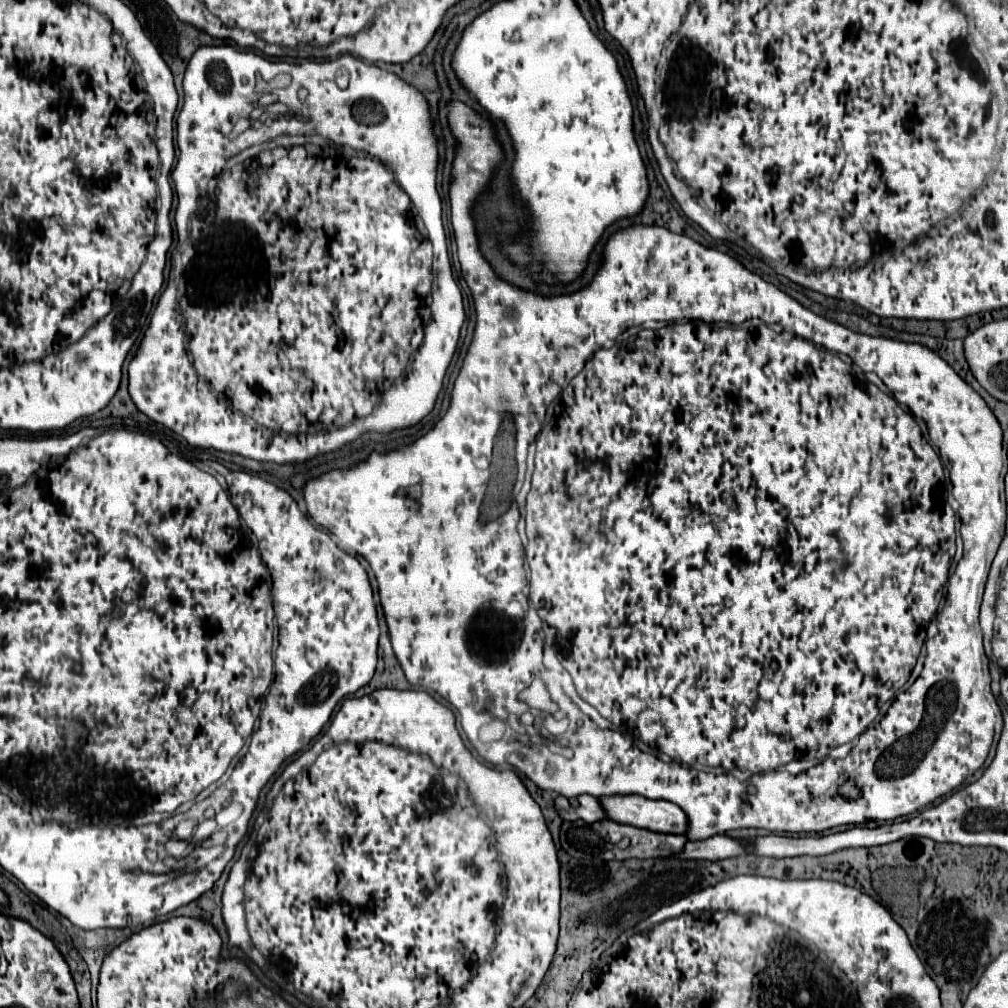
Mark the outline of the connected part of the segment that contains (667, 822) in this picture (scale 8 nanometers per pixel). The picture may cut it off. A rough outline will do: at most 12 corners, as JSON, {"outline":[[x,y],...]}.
{"outline":[[642,795],[600,797],[606,819],[684,833],[686,815]]}

